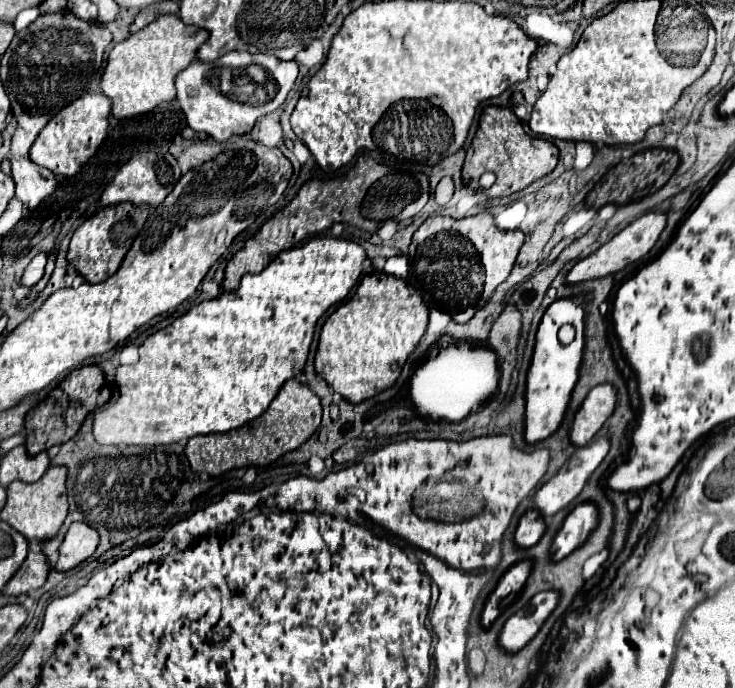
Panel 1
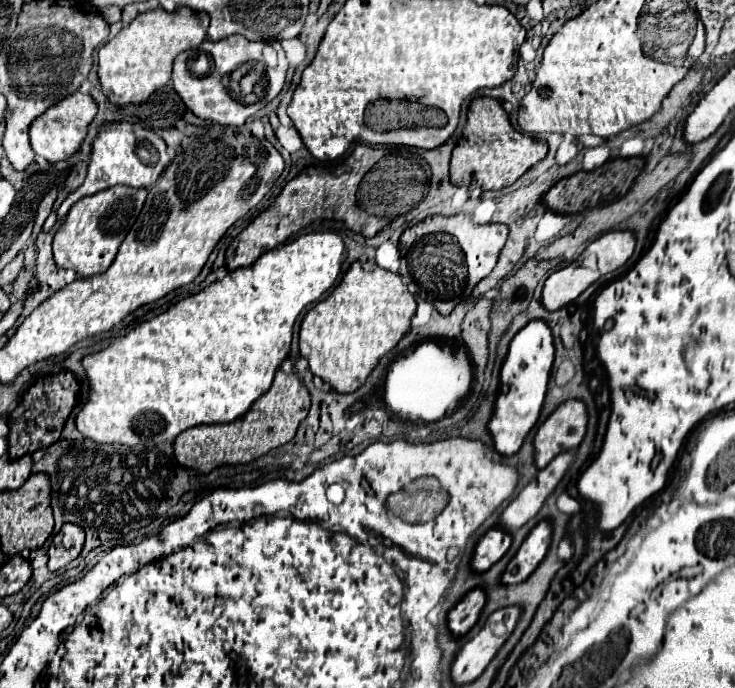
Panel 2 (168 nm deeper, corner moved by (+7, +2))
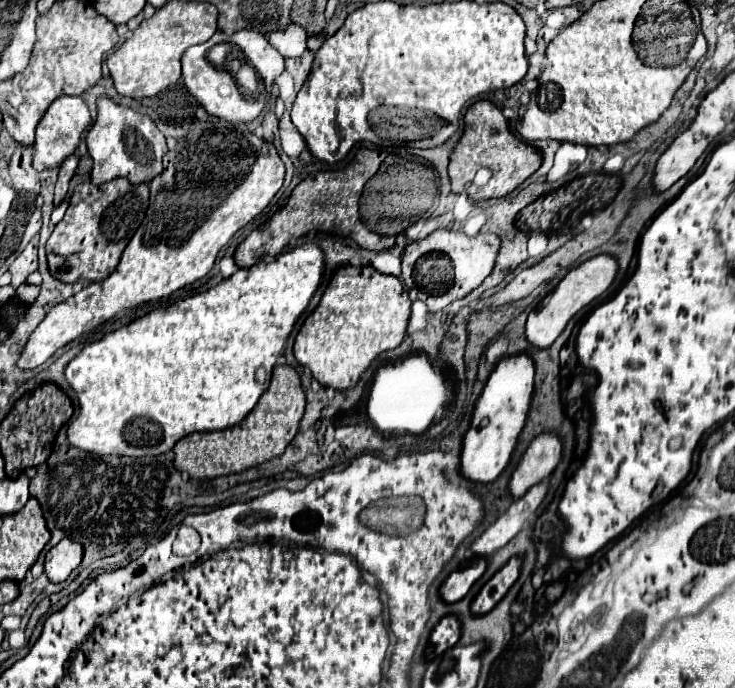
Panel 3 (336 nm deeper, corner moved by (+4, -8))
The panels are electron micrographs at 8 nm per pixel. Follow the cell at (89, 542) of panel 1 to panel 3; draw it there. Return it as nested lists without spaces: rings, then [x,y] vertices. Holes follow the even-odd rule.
[[[63,539],[55,547],[51,547],[45,555],[45,575],[53,583],[65,581],[71,571],[81,563],[83,547],[77,541]]]

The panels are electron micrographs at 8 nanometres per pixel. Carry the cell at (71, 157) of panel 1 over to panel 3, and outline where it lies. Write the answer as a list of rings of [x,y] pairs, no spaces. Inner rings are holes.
[[[59,97],[51,103],[51,107],[45,111],[43,119],[39,121],[39,127],[35,131],[35,155],[33,155],[33,167],[37,171],[45,171],[51,167],[59,167],[67,155],[71,155],[81,139],[81,133],[91,125],[91,115],[81,97]]]

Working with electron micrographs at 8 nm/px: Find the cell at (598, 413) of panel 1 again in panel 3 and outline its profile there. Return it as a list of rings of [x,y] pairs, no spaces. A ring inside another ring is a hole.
[[[545,433],[533,439],[533,443],[527,447],[521,461],[511,473],[507,487],[509,495],[513,499],[519,499],[523,493],[527,493],[529,487],[547,479],[559,461],[561,461],[561,441],[557,435]]]

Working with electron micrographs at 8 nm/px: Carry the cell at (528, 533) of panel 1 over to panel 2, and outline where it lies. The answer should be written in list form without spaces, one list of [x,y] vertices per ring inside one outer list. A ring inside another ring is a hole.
[[[500,527],[490,529],[476,545],[476,553],[472,559],[472,567],[474,571],[482,573],[488,567],[492,567],[496,561],[500,561],[504,557],[504,553],[510,549],[512,545],[512,535]]]

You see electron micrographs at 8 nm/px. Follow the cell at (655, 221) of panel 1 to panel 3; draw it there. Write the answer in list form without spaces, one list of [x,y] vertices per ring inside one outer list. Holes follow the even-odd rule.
[[[595,255],[593,259],[587,259],[585,263],[581,263],[579,267],[571,269],[555,287],[553,293],[549,293],[527,317],[525,323],[525,339],[529,345],[537,347],[537,349],[549,349],[553,345],[553,341],[563,333],[565,325],[569,323],[569,319],[583,309],[585,305],[589,305],[595,297],[599,297],[615,279],[617,275],[617,261],[611,255]]]

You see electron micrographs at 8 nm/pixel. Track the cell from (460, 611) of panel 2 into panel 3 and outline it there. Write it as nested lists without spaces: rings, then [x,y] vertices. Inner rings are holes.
[[[455,615],[443,617],[435,625],[435,629],[431,631],[431,637],[429,637],[429,643],[433,647],[433,655],[441,655],[443,651],[451,649],[459,641],[459,635],[461,635],[461,625],[455,619]]]

